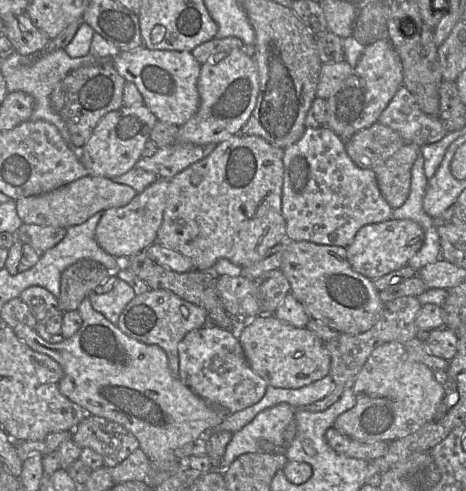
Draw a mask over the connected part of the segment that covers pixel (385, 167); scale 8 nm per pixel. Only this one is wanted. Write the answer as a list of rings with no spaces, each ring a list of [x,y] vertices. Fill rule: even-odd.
[[[405,144],[373,170],[380,192],[392,209],[406,202],[410,193],[412,166],[420,154],[421,147]]]

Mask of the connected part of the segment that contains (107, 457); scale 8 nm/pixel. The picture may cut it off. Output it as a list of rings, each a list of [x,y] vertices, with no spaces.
[[[88,414],[73,430],[74,442],[80,448],[91,448],[103,458],[104,466],[113,468],[139,448],[137,438],[122,425],[103,417]]]

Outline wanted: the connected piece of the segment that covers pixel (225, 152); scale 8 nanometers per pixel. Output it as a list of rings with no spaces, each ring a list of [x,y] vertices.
[[[237,134],[218,143],[209,155],[190,165],[169,180],[163,221],[158,230],[156,242],[188,257],[193,262],[195,269],[201,271],[212,271],[213,265],[219,259],[227,259],[240,267],[247,267],[259,261],[275,245],[286,240],[286,221],[281,210],[284,174],[283,157],[284,149],[271,145],[259,136]]]

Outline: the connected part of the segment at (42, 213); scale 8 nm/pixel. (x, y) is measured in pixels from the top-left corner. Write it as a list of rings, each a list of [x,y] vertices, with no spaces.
[[[86,175],[67,185],[36,196],[16,200],[16,210],[24,224],[68,228],[84,223],[97,212],[122,207],[132,201],[138,192],[132,187],[116,183],[110,178]]]

